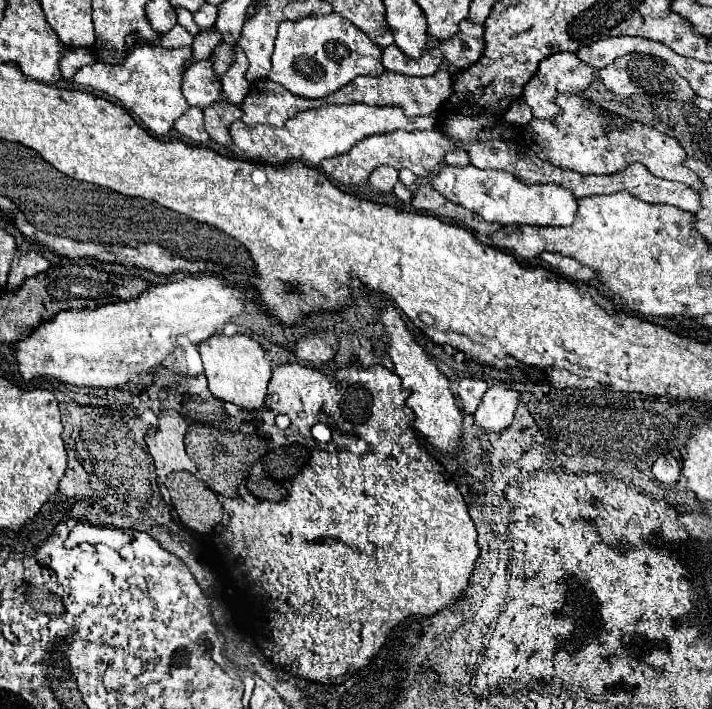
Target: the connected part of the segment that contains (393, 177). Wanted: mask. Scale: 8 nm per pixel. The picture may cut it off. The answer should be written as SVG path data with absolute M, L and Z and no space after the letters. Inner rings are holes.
M378 166L370 176L368 176L368 182L382 190L382 192L392 192L394 184L398 182L398 170L390 168L390 166Z

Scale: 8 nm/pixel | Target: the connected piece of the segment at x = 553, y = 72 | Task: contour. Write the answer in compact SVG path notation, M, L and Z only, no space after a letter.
M558 52L558 54L548 56L546 60L540 62L538 72L536 72L534 78L524 86L522 98L524 98L524 102L532 108L534 118L554 118L554 116L560 114L558 106L554 104L554 98L556 98L558 94L562 94L562 92L578 94L580 90L588 88L592 80L594 80L594 68L592 68L592 66L582 64L574 52Z

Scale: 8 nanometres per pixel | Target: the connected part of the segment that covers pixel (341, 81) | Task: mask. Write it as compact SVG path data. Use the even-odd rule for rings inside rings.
M332 12L280 24L268 78L296 96L316 100L334 94L356 76L380 76L382 72L386 72L382 64L382 48L378 48L378 44L362 34L350 20Z

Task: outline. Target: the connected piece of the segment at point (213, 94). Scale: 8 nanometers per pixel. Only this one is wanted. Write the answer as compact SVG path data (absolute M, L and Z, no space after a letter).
M210 56L210 58L190 64L190 68L186 70L182 90L184 90L184 98L188 100L190 106L206 108L220 98L218 94L222 92L222 86L220 86L220 80L218 80L212 64L214 64L214 60Z

